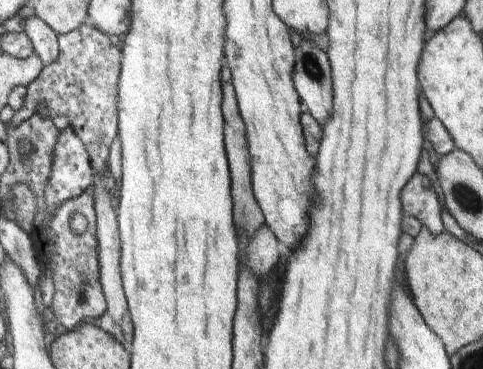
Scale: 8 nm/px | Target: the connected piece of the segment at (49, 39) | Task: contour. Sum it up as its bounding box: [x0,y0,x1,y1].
[25,18,59,66]

